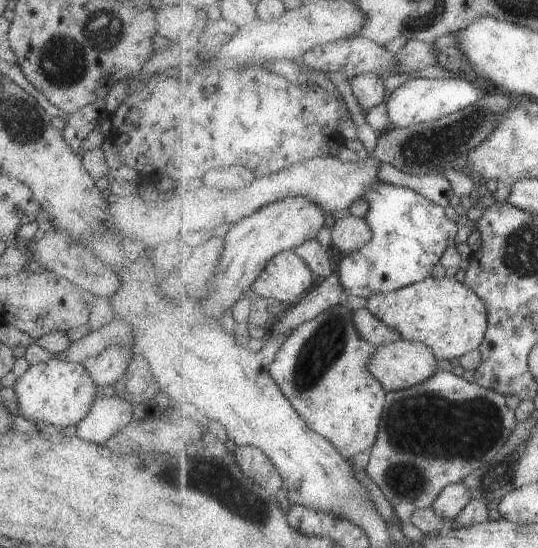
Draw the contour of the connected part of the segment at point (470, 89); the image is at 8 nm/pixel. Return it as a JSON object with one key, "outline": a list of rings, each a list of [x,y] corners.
{"outline":[[[409,78],[398,86],[386,100],[390,127],[394,129],[409,128],[421,123],[434,123],[444,116],[456,113],[475,104],[484,92],[466,79],[446,78]]]}

